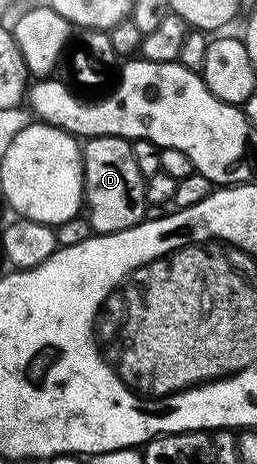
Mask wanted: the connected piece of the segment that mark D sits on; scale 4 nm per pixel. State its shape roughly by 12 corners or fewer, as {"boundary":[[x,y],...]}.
{"boundary":[[132,143],[82,145],[85,214],[98,235],[146,217]]}

